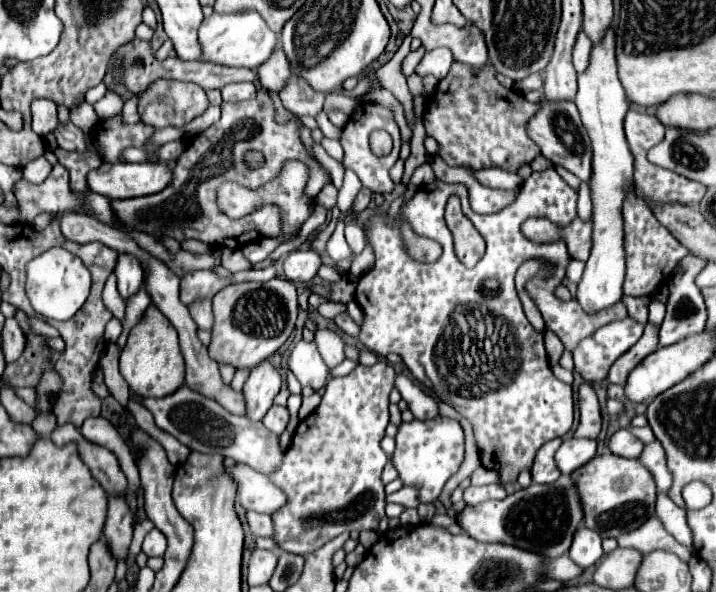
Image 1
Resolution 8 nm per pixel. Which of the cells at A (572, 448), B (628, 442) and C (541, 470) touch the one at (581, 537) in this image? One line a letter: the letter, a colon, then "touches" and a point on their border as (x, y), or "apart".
A: apart
B: apart
C: apart

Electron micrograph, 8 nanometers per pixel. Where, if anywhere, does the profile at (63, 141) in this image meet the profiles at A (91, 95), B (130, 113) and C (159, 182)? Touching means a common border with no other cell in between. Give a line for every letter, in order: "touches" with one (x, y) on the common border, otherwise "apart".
A: apart
B: apart
C: apart

